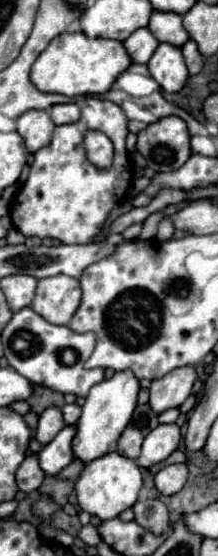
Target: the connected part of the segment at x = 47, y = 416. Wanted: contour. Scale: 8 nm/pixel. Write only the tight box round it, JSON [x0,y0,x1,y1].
[36,407,64,445]

